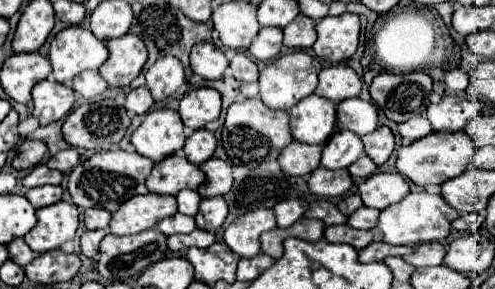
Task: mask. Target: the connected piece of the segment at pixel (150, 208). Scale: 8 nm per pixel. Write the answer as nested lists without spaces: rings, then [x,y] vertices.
[[[146,194],[130,198],[122,204],[110,220],[110,232],[116,236],[130,236],[144,230],[150,230],[166,216],[176,214],[176,198],[174,196],[158,196]]]

